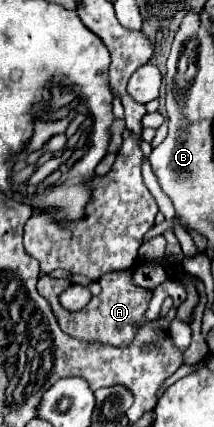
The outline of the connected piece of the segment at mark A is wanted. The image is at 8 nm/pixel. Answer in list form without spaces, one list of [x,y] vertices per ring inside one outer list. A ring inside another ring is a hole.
[[[124,270],[124,272],[112,272],[108,276],[102,276],[100,280],[102,286],[102,294],[94,296],[88,304],[88,308],[80,310],[80,312],[68,312],[64,308],[58,306],[58,296],[60,292],[68,286],[68,280],[58,280],[58,278],[50,278],[50,276],[42,276],[38,280],[38,292],[40,296],[44,296],[50,304],[50,308],[54,310],[60,328],[70,334],[72,338],[80,338],[80,340],[98,340],[98,342],[106,342],[112,346],[124,346],[130,344],[134,338],[134,332],[144,326],[144,312],[148,308],[148,302],[152,298],[150,290],[138,288],[132,284],[132,270]]]

